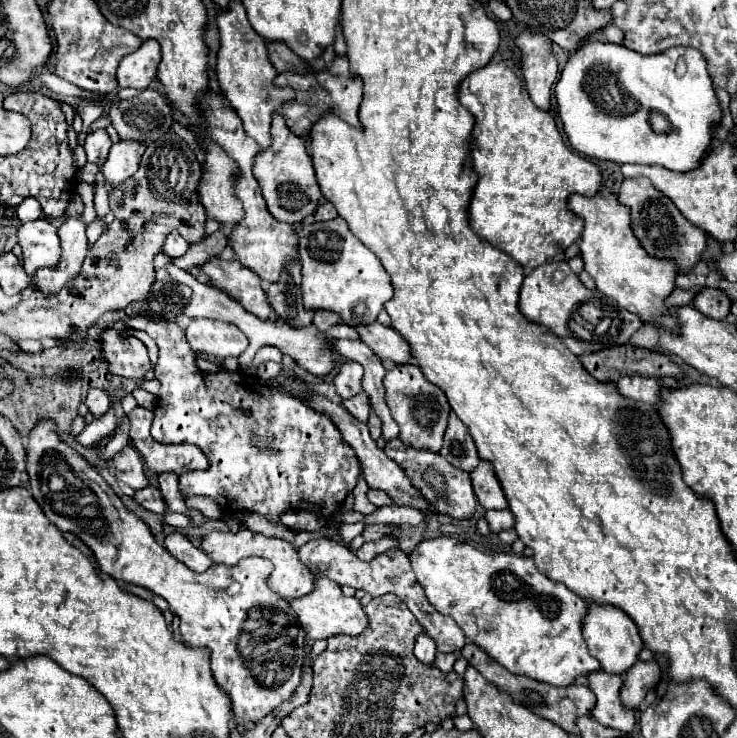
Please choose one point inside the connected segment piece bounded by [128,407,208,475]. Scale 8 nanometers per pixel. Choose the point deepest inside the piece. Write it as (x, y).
(177, 458)

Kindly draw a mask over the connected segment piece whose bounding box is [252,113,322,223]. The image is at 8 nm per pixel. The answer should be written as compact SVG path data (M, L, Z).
M278 113L272 115L272 145L268 149L258 151L258 155L254 157L252 171L262 187L262 195L266 199L270 213L278 221L284 223L304 221L308 215L314 213L314 207L318 207L322 199L304 139L294 135L290 127L284 123L284 117Z

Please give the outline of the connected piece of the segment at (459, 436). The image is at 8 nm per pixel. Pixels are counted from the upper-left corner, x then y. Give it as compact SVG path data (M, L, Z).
M454 411L450 413L450 421L448 421L448 429L444 435L444 445L440 449L440 455L450 465L464 469L464 471L472 471L480 463L472 435L468 427L458 419L458 415L454 415Z

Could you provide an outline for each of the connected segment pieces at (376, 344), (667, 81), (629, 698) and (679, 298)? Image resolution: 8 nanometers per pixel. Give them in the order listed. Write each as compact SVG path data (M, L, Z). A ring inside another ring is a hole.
M374 321L366 327L358 327L358 333L362 343L366 343L380 359L390 359L396 365L406 365L412 361L410 345L394 329Z
M602 41L584 43L570 55L570 59L564 65L564 69L560 73L560 79L554 87L554 93L556 93L556 101L558 101L558 113L560 113L560 119L564 123L564 133L568 137L570 145L578 153L584 153L586 157L606 159L606 161L614 161L614 163L620 163L620 165L622 163L642 163L642 165L660 165L660 167L666 167L666 169L672 169L672 171L692 171L694 167L698 167L698 163L704 159L704 155L708 151L710 127L714 123L720 123L720 105L718 105L716 93L712 89L712 79L710 79L708 69L706 69L706 59L704 59L702 53L698 53L696 49L690 49L690 47L674 47L670 51L646 57L646 55L636 53L636 51L624 47L622 44ZM608 105L622 105L622 107L630 105L630 111L622 111L622 115L618 115L618 111L616 111L616 115L614 115L612 111L608 111Z
M638 661L624 679L624 685L620 689L622 705L628 709L638 709L644 701L646 693L660 681L660 667L658 663L644 663Z
M674 289L672 295L668 295L668 299L664 301L666 307L674 307L674 305L688 305L692 303L692 299L696 297L696 289Z

